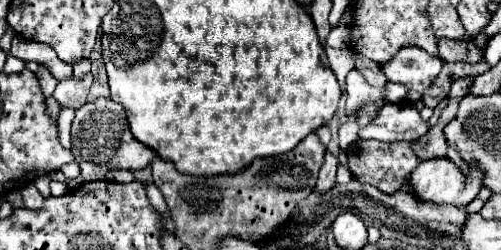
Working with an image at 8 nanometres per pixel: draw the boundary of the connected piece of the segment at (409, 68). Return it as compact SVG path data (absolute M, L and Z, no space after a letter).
M405 47L393 57L393 61L383 65L383 73L387 81L403 83L411 91L425 93L439 75L441 67L443 61L439 57L417 47Z

